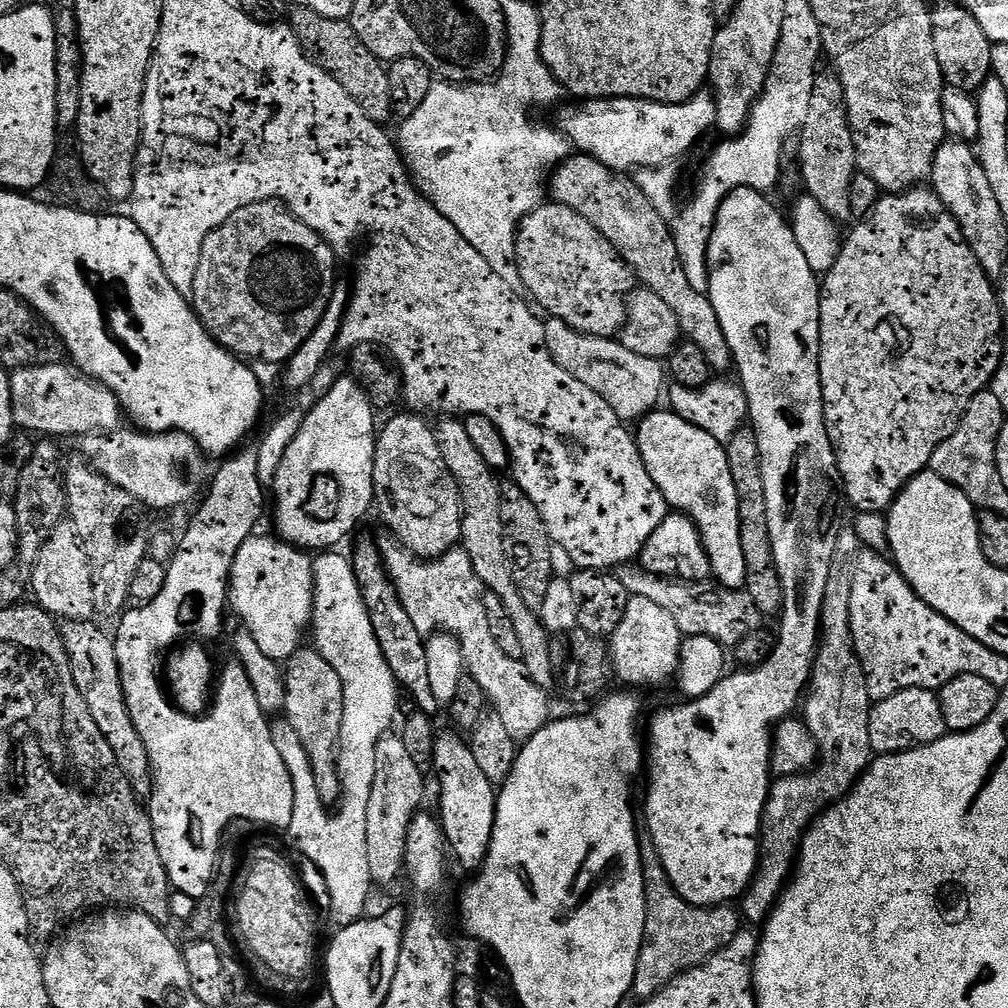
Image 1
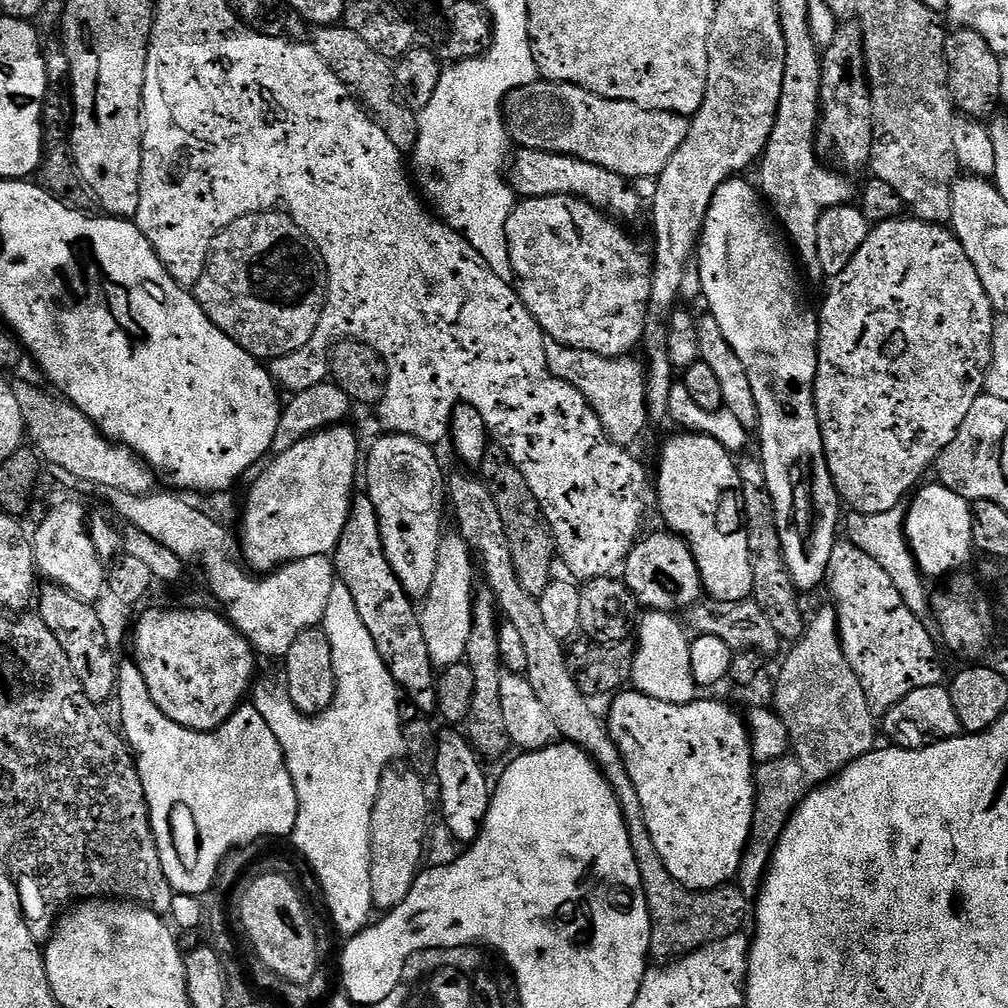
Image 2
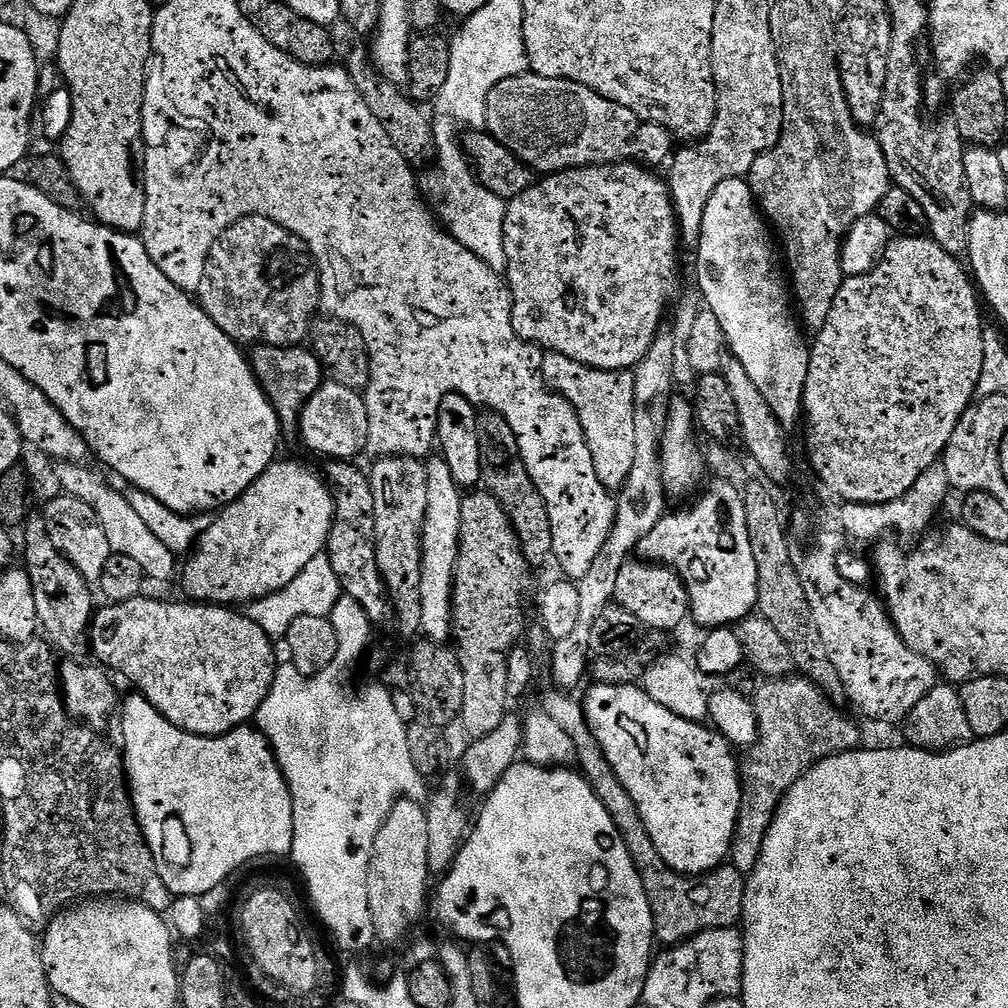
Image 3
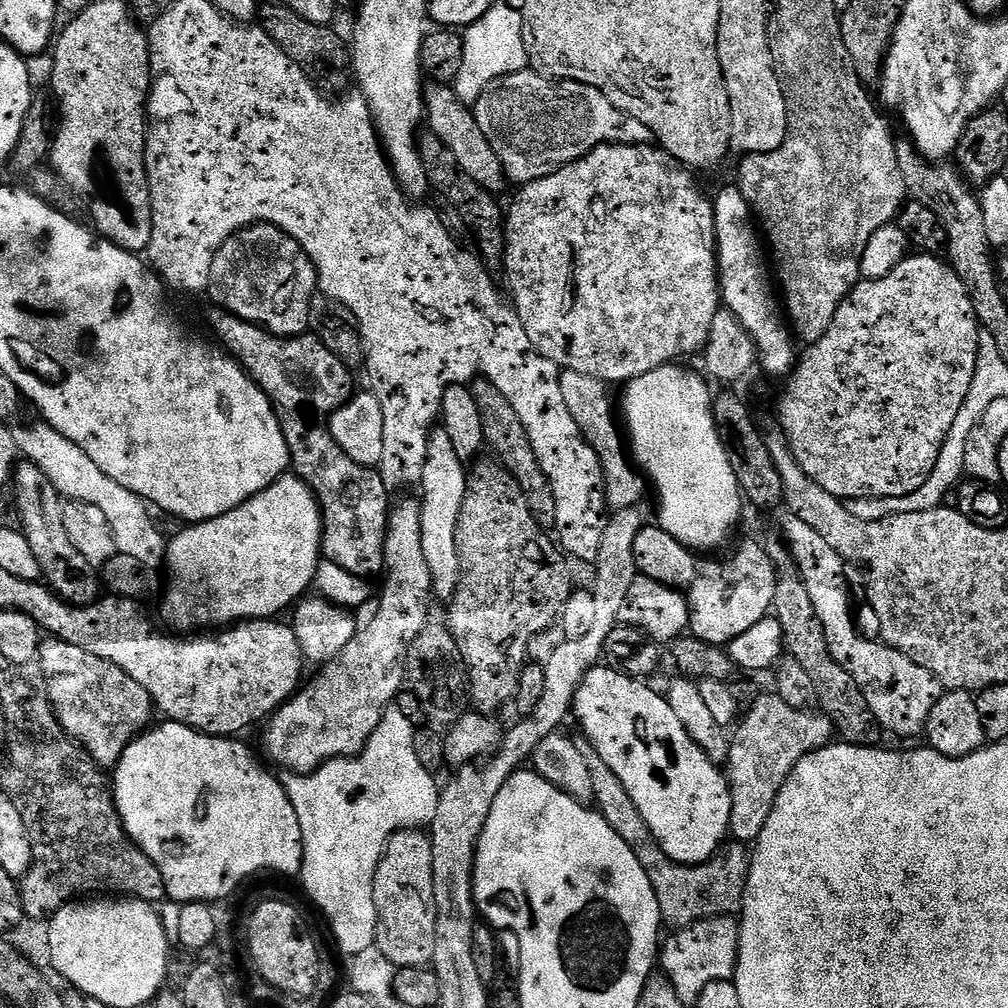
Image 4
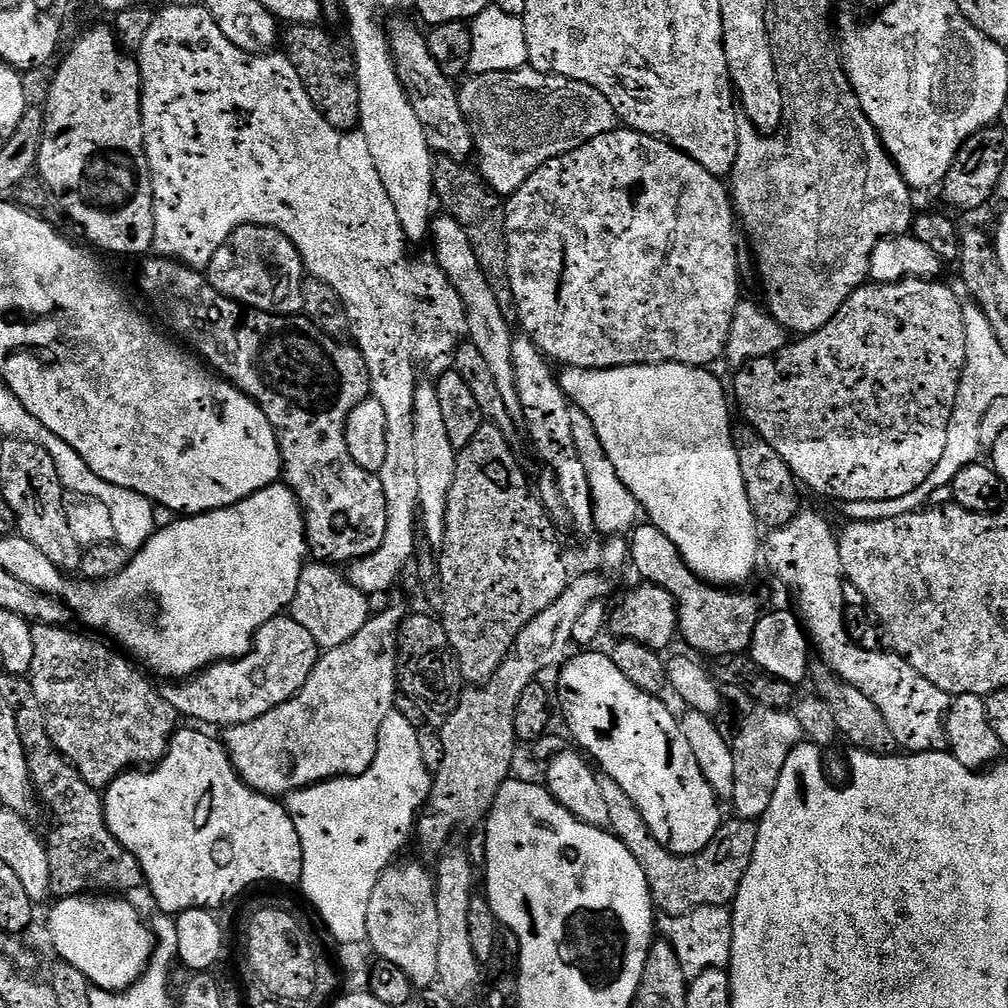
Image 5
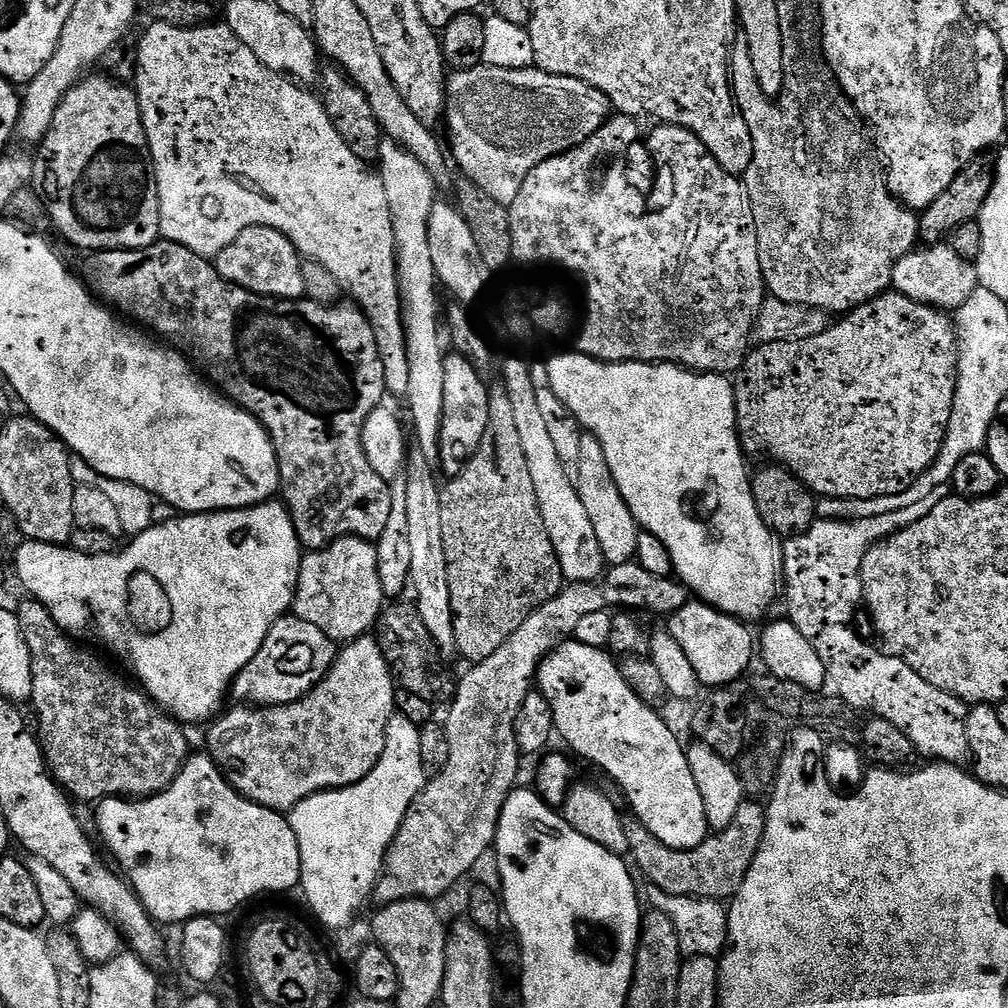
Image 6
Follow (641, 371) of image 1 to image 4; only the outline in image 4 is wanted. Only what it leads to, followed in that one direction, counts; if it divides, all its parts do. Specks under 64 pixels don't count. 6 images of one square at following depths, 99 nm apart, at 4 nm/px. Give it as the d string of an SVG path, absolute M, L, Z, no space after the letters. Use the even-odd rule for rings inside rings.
M567 370L559 373L562 402L566 402L566 410L578 422L580 434L594 450L600 463L602 491L604 502L609 509L629 508L640 504L644 496L646 480L634 467L629 453L626 451L626 440L618 423L618 408L612 405L613 389L598 378L590 378L590 374L578 374Z

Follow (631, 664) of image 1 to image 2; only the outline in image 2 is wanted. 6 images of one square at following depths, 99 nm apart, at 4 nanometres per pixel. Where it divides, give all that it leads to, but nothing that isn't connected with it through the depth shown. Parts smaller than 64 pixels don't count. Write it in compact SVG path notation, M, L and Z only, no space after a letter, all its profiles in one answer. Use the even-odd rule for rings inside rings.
M645 611L639 617L638 643L630 684L635 691L658 698L658 702L689 704L698 699L698 685L692 673L692 646L685 625L676 620L679 619L670 612Z

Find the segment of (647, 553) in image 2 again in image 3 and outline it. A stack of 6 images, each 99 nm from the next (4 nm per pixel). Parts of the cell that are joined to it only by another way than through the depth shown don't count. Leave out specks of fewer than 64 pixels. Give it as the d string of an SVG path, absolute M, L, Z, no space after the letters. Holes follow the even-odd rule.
M633 558L622 566L618 574L615 603L625 608L645 629L675 633L675 628L690 616L688 591L682 578L672 568L663 564L650 564L639 558Z

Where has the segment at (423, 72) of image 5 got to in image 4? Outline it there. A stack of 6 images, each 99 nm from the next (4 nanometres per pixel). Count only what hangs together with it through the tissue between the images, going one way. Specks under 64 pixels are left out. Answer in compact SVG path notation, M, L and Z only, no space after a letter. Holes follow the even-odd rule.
M444 82L429 83L424 88L424 115L427 131L434 133L442 142L446 142L450 154L454 154L454 162L458 162L460 169L478 186L493 194L500 194L504 187L509 187L510 181L504 173L502 162L498 162L498 154L494 154L490 142L486 142L486 134L478 130L478 122L471 107L456 96L455 87Z

